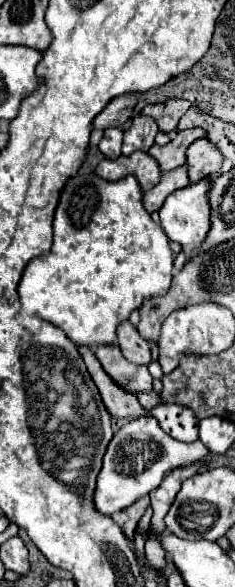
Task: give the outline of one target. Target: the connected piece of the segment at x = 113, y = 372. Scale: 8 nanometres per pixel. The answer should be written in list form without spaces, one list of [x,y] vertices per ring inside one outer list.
[[[101,344],[93,348],[95,356],[99,358],[103,370],[117,382],[121,384],[125,390],[137,394],[143,390],[151,390],[151,374],[147,370],[145,364],[133,364],[129,362],[123,352],[119,350],[119,346],[115,344]]]

